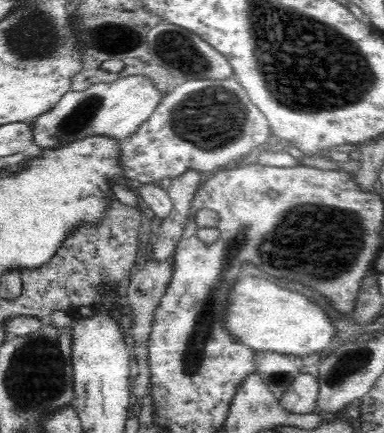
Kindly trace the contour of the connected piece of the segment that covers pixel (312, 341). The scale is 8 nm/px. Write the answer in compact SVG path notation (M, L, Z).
M241 276L227 298L225 327L235 339L251 349L293 356L305 356L313 352L327 352L335 336L335 324L325 310L311 302L305 294L281 288L279 284L263 278Z

